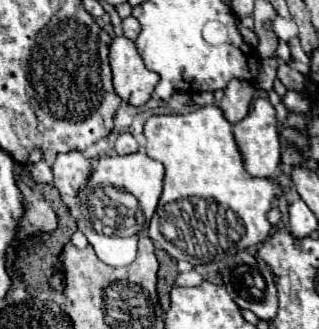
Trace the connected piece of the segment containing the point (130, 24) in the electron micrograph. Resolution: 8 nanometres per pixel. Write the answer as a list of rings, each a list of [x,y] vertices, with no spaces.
[[[128,16],[128,18],[122,20],[122,30],[124,30],[124,36],[126,36],[126,38],[136,40],[136,36],[138,36],[138,32],[140,32],[140,24],[138,24],[136,18]]]

